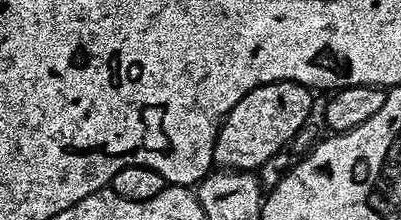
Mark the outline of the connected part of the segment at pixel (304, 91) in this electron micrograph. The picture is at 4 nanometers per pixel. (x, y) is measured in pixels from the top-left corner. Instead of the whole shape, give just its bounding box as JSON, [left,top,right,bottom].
[215,81,313,172]

